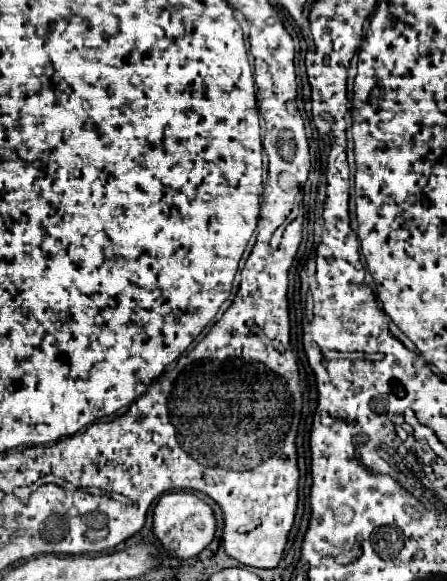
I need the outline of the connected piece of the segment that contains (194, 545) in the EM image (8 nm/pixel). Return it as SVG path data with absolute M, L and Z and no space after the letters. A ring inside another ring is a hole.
M188 492L164 494L154 508L152 536L162 544L164 552L174 554L178 560L188 560L200 554L214 538L214 528L216 528L216 522L210 506L200 498L196 498L194 494L188 494Z

